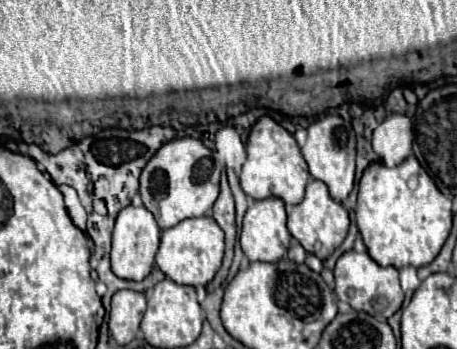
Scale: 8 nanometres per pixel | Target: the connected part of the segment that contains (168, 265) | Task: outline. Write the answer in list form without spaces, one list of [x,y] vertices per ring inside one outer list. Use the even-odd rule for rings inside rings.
[[[195,217],[195,219],[185,219],[179,225],[165,229],[161,233],[161,245],[155,257],[157,267],[175,283],[187,285],[187,287],[205,287],[221,269],[223,261],[223,231],[215,223],[213,217]]]

